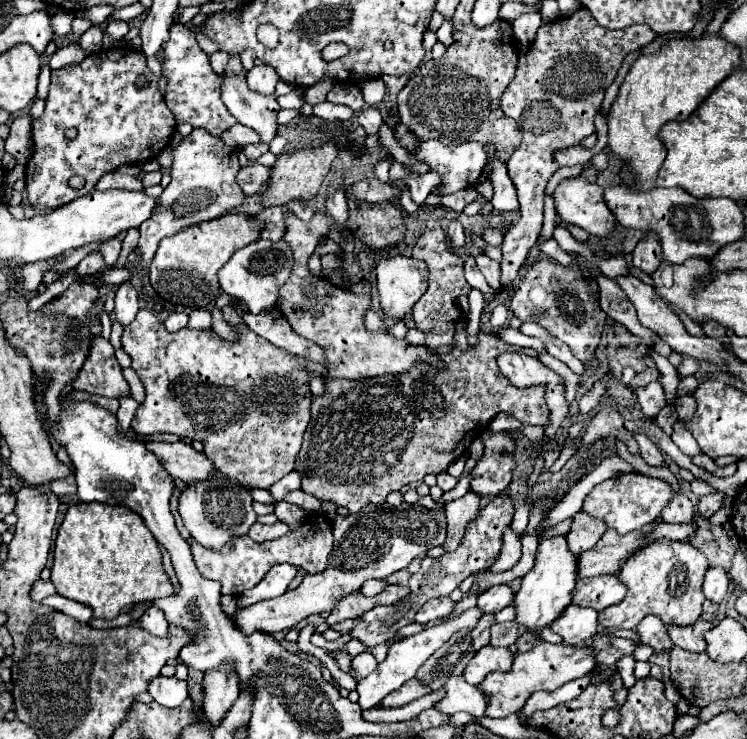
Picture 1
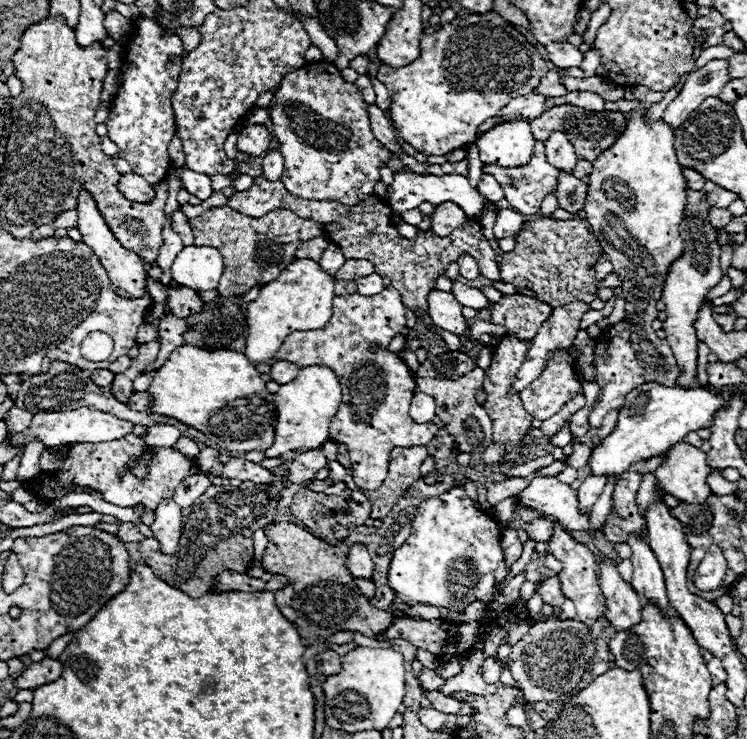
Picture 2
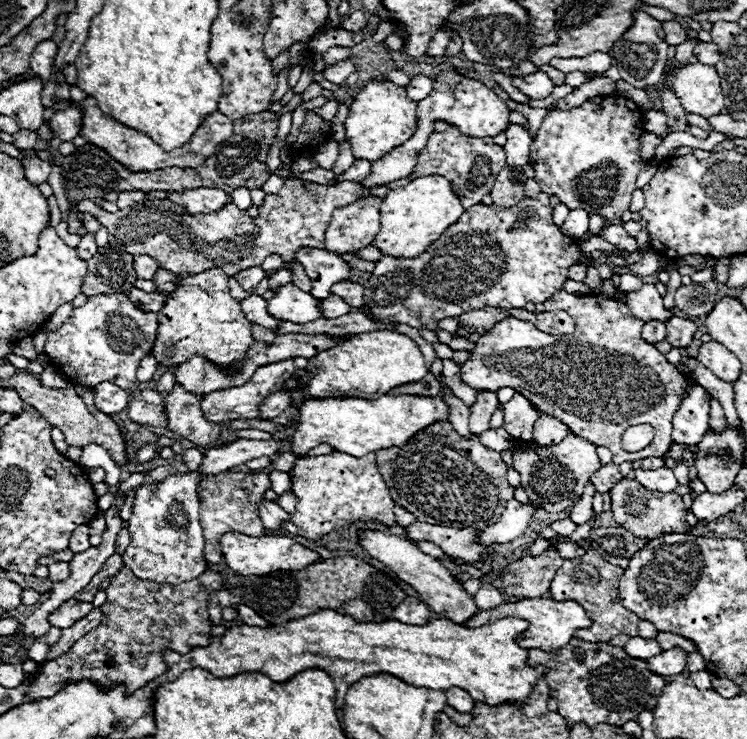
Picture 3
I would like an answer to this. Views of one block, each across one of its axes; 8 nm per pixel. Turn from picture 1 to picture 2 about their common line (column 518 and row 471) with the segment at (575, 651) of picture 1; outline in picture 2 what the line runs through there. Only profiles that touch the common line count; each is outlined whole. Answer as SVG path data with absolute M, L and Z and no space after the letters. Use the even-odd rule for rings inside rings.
M678 442L676 446L672 446L666 452L666 462L658 470L654 470L656 484L666 494L670 494L682 502L700 502L700 504L712 494L712 490L706 484L708 474L710 474L710 468L706 466L706 454L700 448L694 448L686 442Z

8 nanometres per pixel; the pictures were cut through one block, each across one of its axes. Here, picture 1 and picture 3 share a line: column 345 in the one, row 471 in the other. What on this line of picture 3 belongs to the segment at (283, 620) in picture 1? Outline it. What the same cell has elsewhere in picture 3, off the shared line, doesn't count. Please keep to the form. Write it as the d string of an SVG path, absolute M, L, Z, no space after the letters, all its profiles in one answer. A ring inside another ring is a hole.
M568 434L560 444L548 446L546 450L536 450L534 446L518 446L512 466L520 474L522 486L534 506L544 508L546 512L562 512L580 500L584 486L590 482L590 476L600 470L602 462L596 454L596 446L580 436Z

